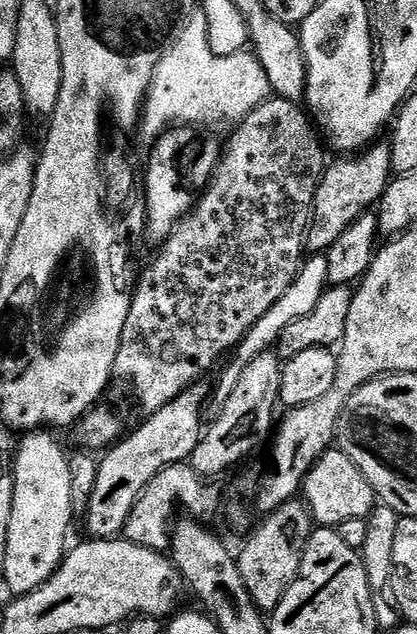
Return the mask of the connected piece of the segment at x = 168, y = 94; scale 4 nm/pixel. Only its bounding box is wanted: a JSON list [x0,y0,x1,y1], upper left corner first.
[139,16,271,144]

